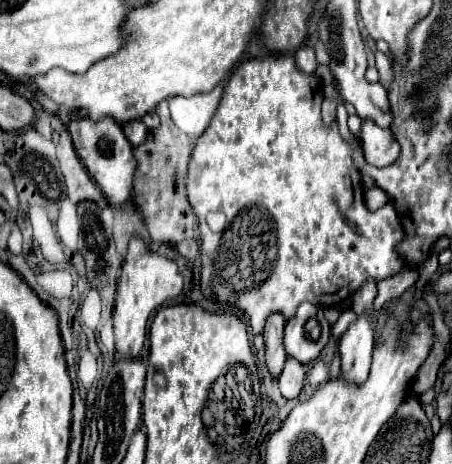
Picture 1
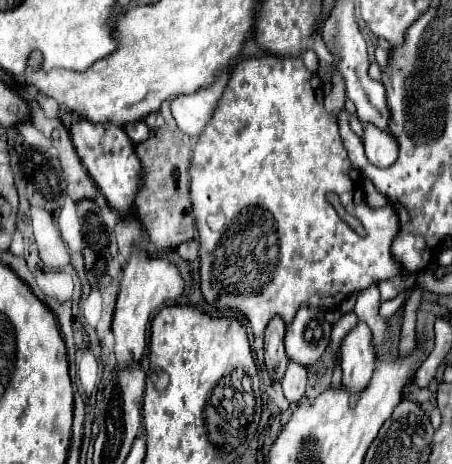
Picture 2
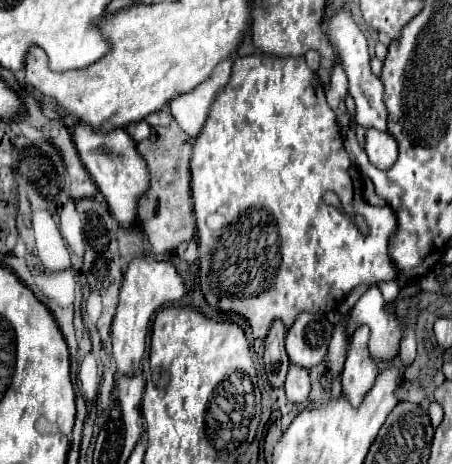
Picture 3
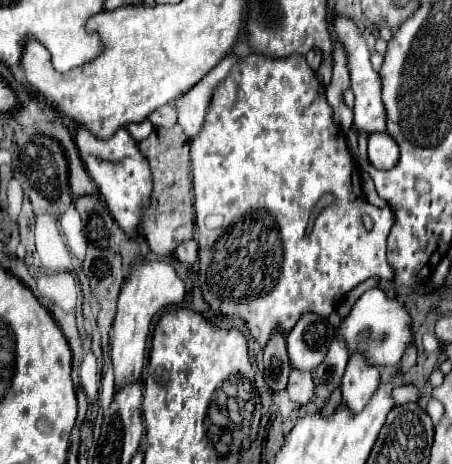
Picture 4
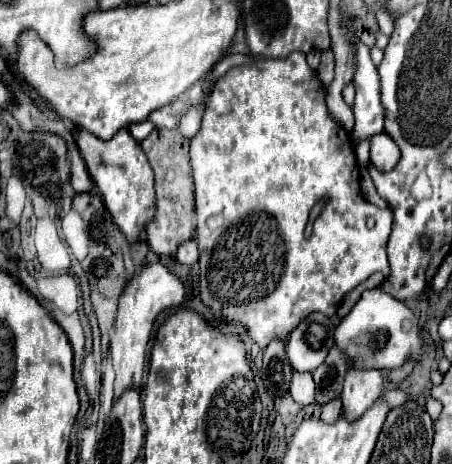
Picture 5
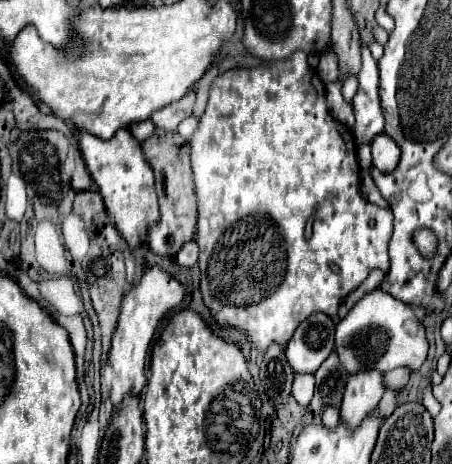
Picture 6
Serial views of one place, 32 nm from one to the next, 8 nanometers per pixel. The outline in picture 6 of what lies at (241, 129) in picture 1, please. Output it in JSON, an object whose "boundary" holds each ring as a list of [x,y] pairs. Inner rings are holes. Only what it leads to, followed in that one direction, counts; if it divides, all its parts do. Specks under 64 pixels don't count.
{"boundary":[[[294,52],[288,60],[276,60],[266,62],[254,68],[232,68],[224,74],[220,74],[210,90],[206,112],[200,118],[200,126],[190,138],[190,158],[192,158],[192,170],[194,170],[194,182],[196,182],[196,196],[198,196],[198,232],[196,242],[200,246],[200,292],[204,304],[210,308],[214,320],[220,326],[236,326],[246,332],[246,336],[252,340],[252,344],[258,346],[260,352],[264,352],[272,342],[278,342],[286,346],[286,342],[292,338],[292,332],[300,326],[302,320],[306,320],[310,314],[324,312],[326,316],[334,316],[338,312],[340,302],[356,290],[366,276],[372,270],[388,272],[388,240],[392,236],[392,212],[386,212],[374,204],[370,204],[366,198],[362,198],[360,192],[360,168],[356,160],[356,144],[352,132],[346,128],[342,132],[342,124],[338,124],[324,100],[324,84],[318,78],[318,74],[308,66],[304,52]],[[314,214],[314,230],[310,240],[306,242],[306,222]],[[376,220],[374,228],[368,226],[368,222]]]}

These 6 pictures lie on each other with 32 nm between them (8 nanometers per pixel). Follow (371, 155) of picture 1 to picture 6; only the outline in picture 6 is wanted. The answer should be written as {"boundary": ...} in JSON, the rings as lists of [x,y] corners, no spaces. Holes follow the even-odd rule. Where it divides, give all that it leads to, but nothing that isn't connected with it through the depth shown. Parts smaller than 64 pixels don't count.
{"boundary":[[[378,134],[372,140],[372,162],[380,172],[392,172],[392,168],[396,168],[400,160],[400,148],[396,146],[396,142],[386,136],[386,134]]]}

